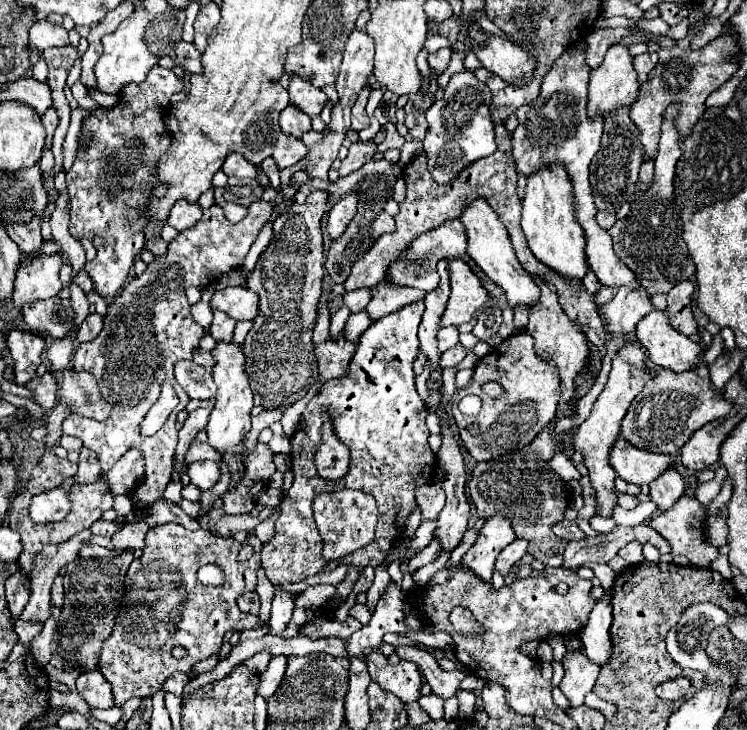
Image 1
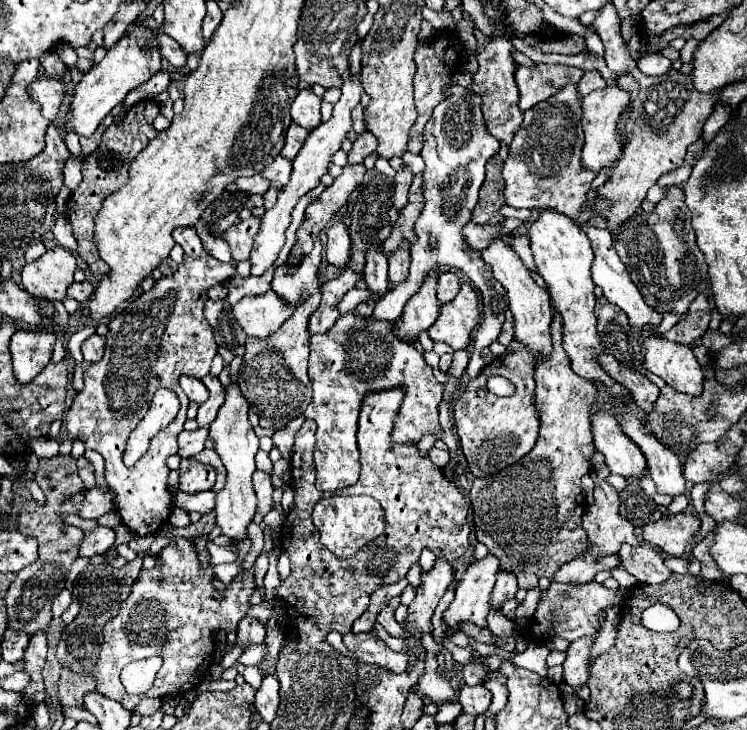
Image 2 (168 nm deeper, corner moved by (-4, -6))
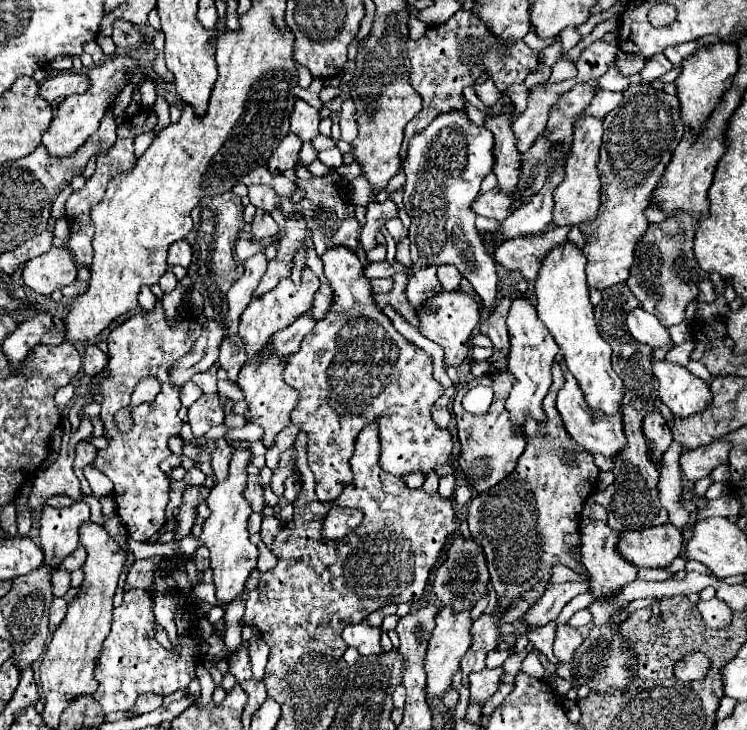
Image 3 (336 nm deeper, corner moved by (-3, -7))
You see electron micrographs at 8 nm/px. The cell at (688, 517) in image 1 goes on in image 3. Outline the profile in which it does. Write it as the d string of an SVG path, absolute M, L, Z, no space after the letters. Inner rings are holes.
M671 524L629 530L619 536L617 550L637 568L667 568L683 550L683 534Z

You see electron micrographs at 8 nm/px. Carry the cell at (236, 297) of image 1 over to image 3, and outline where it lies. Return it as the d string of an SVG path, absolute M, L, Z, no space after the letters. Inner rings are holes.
M305 266L301 270L301 284L295 284L291 278L283 278L267 294L263 294L261 298L253 298L251 304L245 308L245 312L241 314L241 320L239 320L239 336L245 344L247 356L251 358L251 356L259 354L263 350L263 346L267 344L271 334L275 334L277 330L283 330L285 326L293 324L301 314L305 314L313 302L317 288L319 288L319 278Z

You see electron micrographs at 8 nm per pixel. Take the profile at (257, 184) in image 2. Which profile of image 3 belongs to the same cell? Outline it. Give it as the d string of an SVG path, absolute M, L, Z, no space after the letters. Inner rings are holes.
M327 174L321 178L313 176L311 180L297 180L295 184L297 184L297 190L301 190L305 194L299 202L293 202L291 194L277 196L277 192L269 186L249 186L249 200L255 208L261 208L265 212L273 212L275 208L281 208L283 216L297 214L297 216L305 218L305 222L309 226L309 238L319 256L323 256L323 252L333 246L345 246L345 248L357 252L361 228L355 218L355 206L349 198L351 184L345 178L341 178L339 174Z

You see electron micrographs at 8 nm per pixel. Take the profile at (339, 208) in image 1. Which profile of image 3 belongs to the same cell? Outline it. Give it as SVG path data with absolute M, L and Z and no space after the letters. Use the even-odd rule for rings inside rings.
M337 246L327 250L323 256L325 278L333 290L333 302L329 312L301 342L297 354L287 358L283 368L283 380L287 386L299 392L297 408L293 408L291 422L307 434L307 464L315 476L315 492L319 502L333 502L351 482L352 472L349 466L351 454L355 450L355 440L359 430L367 424L379 420L379 444L381 444L381 468L387 474L403 478L411 472L431 474L437 466L447 464L453 442L449 430L439 430L431 420L431 406L443 388L433 380L431 368L433 360L421 348L403 338L391 324L391 320L381 312L373 300L371 284L363 276L363 264L357 254L349 248Z

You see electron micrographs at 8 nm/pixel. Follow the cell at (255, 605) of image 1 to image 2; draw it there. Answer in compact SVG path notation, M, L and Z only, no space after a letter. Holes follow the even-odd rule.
M244 617L240 623L238 623L238 645L254 645L254 643L262 643L264 637L266 637L266 631L264 631L264 623L260 623L258 619L254 617Z

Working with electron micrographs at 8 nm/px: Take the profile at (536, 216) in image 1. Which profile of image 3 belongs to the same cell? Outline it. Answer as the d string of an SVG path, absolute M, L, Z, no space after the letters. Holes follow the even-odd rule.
M569 242L551 250L543 260L533 290L537 296L537 316L563 350L565 364L575 376L587 404L605 414L621 412L619 400L623 396L623 380L613 372L611 346L599 336L595 326L593 306L589 302L589 286L585 280L585 258L581 250Z

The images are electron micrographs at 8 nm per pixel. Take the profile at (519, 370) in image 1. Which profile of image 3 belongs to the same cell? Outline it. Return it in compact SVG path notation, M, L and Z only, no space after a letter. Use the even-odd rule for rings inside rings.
M491 372L491 374L485 374L481 378L471 380L467 386L461 386L457 390L457 394L455 394L455 400L453 400L453 412L457 416L457 428L459 428L459 440L461 440L459 466L461 466L463 474L465 474L471 490L475 490L479 494L487 492L489 488L493 488L497 482L501 482L505 476L509 476L515 470L517 460L523 454L525 444L527 444L525 436L517 434L513 430L511 420L509 420L509 412L505 410L505 398L507 398L513 384L515 384L515 378L511 376L511 372ZM477 384L493 388L493 404L481 416L469 414L461 406L461 398L465 396L465 392L469 388L477 386Z

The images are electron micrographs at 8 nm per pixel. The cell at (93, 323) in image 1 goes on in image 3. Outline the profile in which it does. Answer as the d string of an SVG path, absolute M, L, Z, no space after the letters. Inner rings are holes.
M95 344L85 348L85 354L83 354L83 372L87 376L99 374L105 364L107 364L107 354L103 354Z

